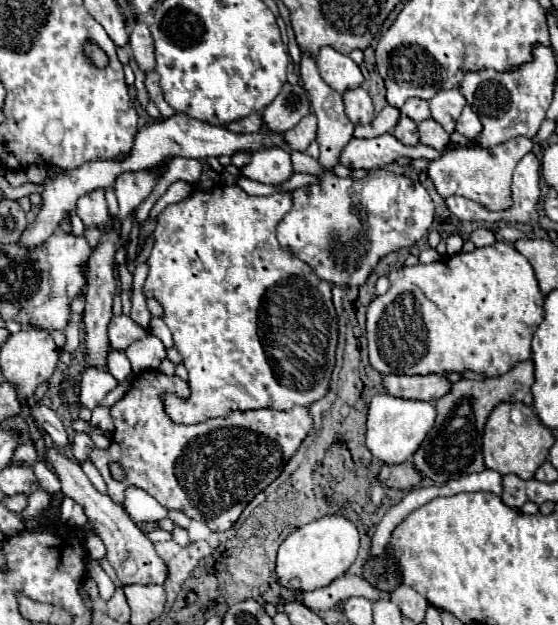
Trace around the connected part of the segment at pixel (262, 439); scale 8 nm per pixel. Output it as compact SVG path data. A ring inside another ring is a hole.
M145 370L135 376L131 388L127 394L109 408L109 414L113 418L115 430L111 436L111 444L107 450L93 448L89 454L89 460L95 464L95 468L101 472L105 484L107 484L107 494L113 502L123 504L125 500L125 490L127 488L141 488L149 492L161 506L167 510L181 510L189 518L199 520L199 522L211 522L215 532L229 530L237 518L241 516L243 508L261 492L265 490L283 470L287 460L295 454L307 432L313 428L311 416L307 408L295 406L287 412L271 410L271 408L261 408L261 410L249 410L249 412L231 412L227 418L215 418L207 420L201 424L193 426L183 426L175 424L167 418L163 412L161 404L161 394L163 392L175 392L181 398L189 396L189 386L177 376L165 376L157 370ZM119 460L121 466L127 470L127 478L123 482L117 482L109 476L109 462Z

